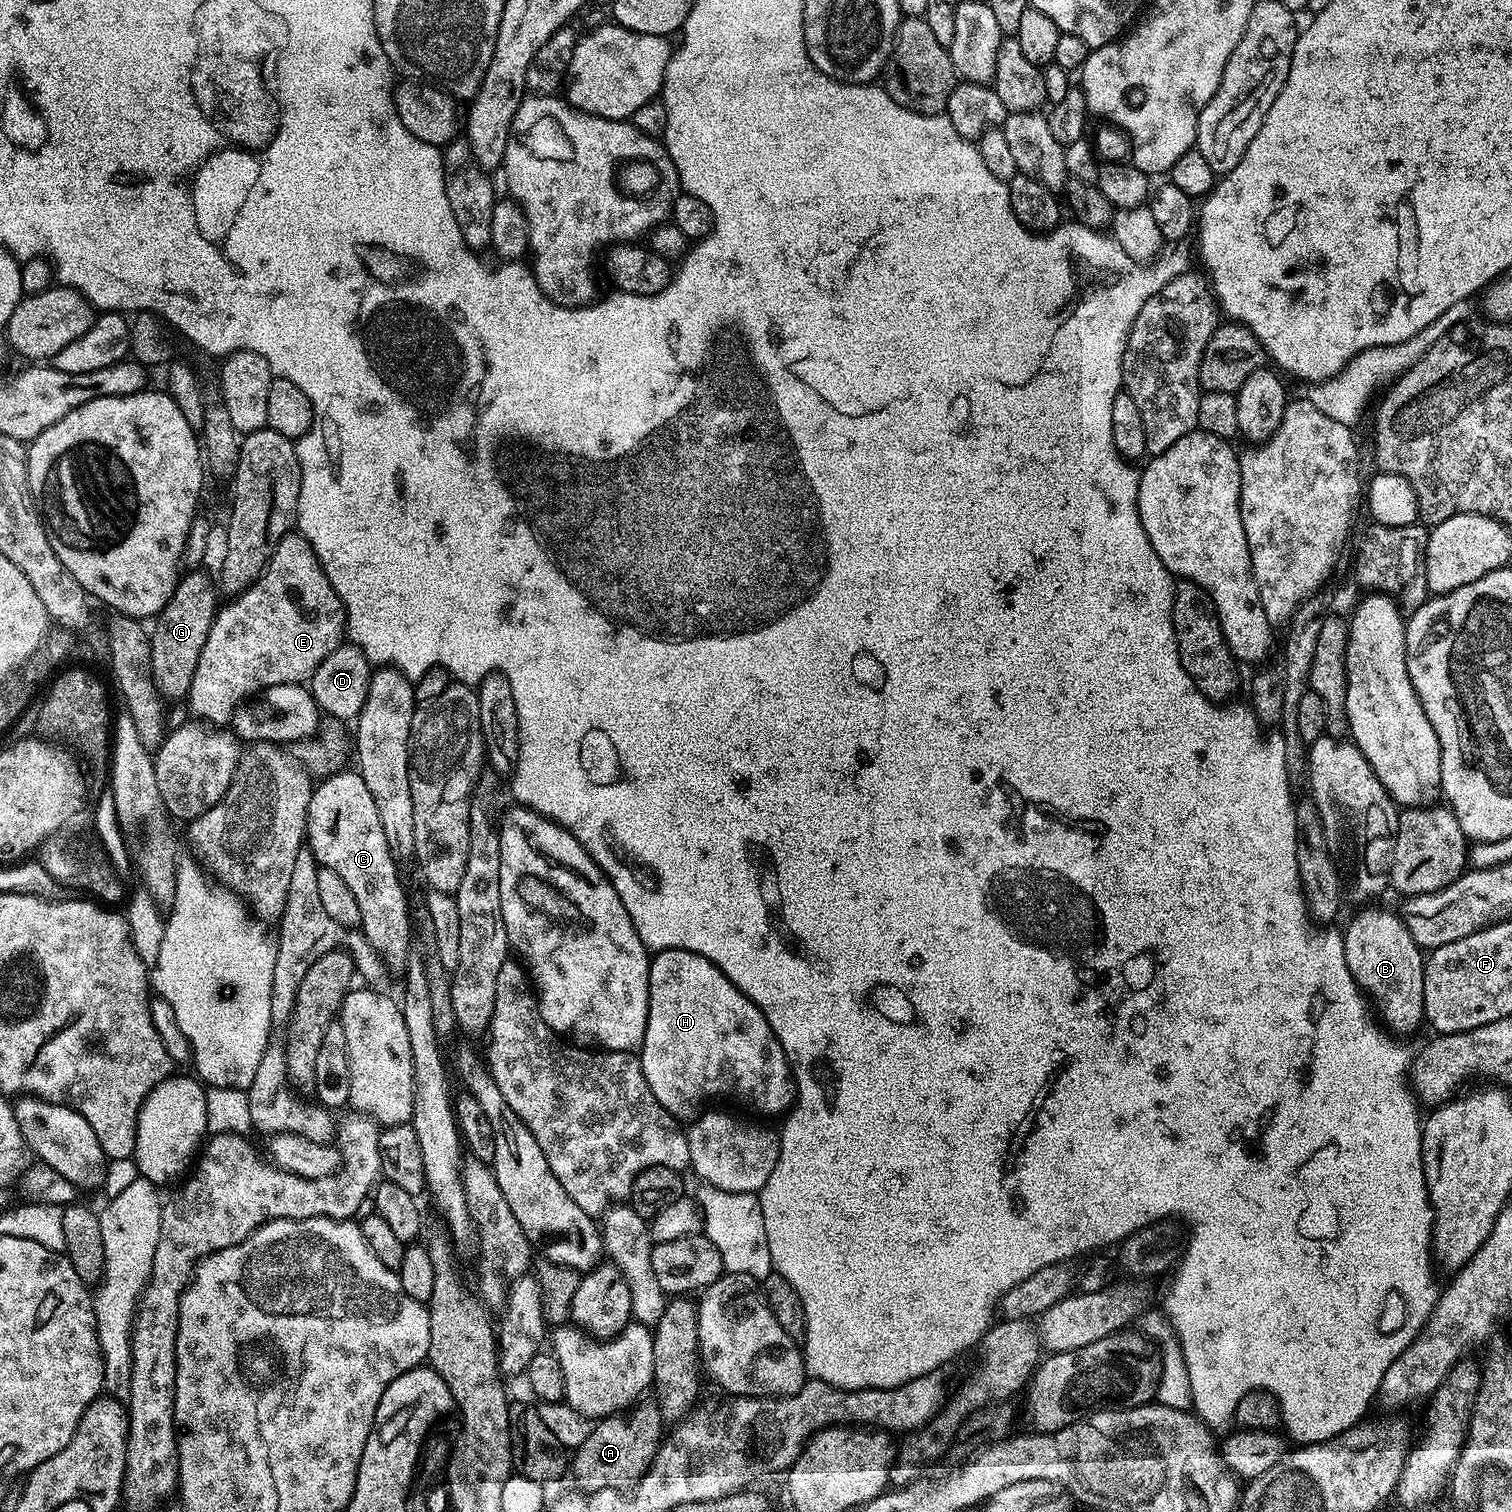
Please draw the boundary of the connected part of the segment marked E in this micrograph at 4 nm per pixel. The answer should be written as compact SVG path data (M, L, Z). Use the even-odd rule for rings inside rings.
M299 534L283 536L260 577L244 592L229 600L232 601L225 608L223 605L217 611L210 626L210 638L206 638L206 646L202 646L198 670L194 670L186 697L186 704L192 707L193 714L201 716L196 718L209 720L212 726L227 725L242 704L268 688L311 681L318 666L330 658L332 651L340 647L346 636L344 607L334 586L330 586L330 578L326 578L310 542Z

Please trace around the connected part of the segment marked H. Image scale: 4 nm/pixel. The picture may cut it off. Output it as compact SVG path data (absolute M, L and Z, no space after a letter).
M667 948L661 952L656 952L651 957L648 965L648 1021L646 1022L644 1045L638 1049L638 1055L642 1070L646 1074L646 1082L650 1086L650 1090L654 1090L654 1098L658 1098L658 1102L662 1102L664 1109L671 1116L677 1118L683 1118L683 1116L688 1116L687 1118L695 1117L698 1112L696 1107L699 1106L700 1099L703 1096L724 1096L727 1092L734 1099L741 1100L742 1103L749 1104L750 1107L757 1108L760 1112L781 1111L780 1113L783 1113L791 1108L794 1103L792 1070L788 1066L788 1059L774 1034L774 1030L770 1030L770 1022L766 1022L762 1010L758 1006L754 1006L754 1002L750 1002L750 998L746 998L746 994L742 994L742 990L738 990L734 986L734 982L730 982L730 978L726 978L726 974L722 974L722 970L718 966L714 966L714 962L710 962L690 950Z

